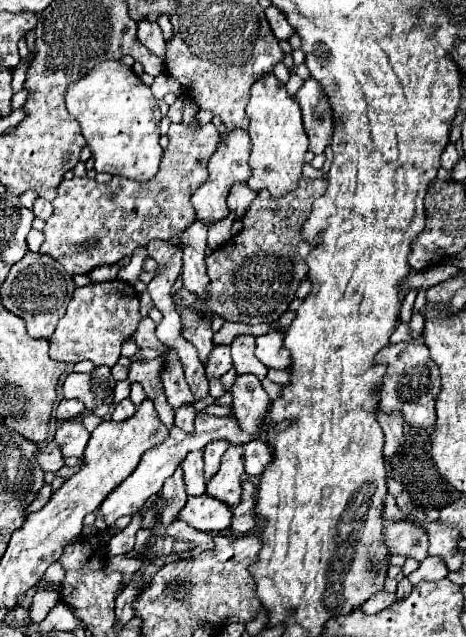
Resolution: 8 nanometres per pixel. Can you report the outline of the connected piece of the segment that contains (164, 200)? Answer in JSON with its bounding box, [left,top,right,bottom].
[40,123,220,275]

